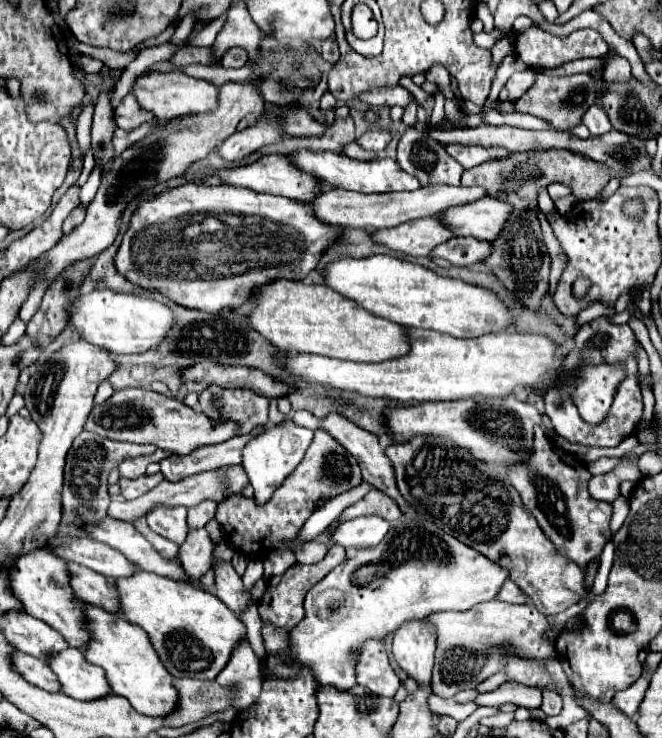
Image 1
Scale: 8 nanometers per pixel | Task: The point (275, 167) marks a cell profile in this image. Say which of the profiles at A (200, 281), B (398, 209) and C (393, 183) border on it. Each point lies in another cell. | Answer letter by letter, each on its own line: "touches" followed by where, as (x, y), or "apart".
A: touches (265, 193)
B: touches (314, 194)
C: touches (302, 170)

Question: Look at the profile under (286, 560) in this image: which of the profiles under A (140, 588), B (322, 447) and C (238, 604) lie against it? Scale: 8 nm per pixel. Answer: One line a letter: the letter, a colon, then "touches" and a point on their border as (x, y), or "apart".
A: apart
B: touches (276, 549)
C: apart

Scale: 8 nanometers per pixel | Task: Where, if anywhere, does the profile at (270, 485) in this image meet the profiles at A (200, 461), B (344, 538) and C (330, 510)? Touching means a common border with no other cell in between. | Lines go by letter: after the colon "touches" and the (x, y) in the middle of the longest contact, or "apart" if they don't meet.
A: touches (249, 441)
B: apart
C: apart

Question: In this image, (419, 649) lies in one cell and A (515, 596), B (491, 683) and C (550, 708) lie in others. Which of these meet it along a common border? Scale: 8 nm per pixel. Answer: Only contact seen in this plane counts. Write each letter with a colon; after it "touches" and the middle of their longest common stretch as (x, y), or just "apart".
A: apart
B: apart
C: apart

